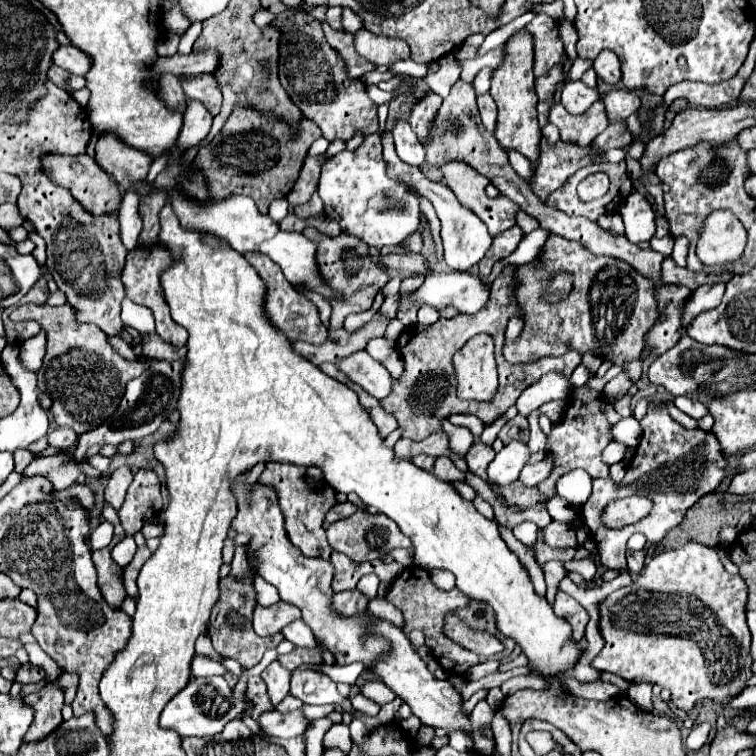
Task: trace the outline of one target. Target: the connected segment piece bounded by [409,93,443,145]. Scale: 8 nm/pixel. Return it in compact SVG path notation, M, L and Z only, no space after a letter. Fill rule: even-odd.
M427 93L415 107L413 107L413 113L411 113L411 127L413 131L417 133L419 141L425 145L429 141L429 135L431 135L431 127L433 127L433 121L439 113L439 107L441 107L443 99L435 93Z

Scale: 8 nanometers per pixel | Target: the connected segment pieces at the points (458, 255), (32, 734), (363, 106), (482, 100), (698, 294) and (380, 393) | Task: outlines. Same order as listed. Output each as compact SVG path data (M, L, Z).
M385 131L381 135L381 139L383 139L383 159L387 161L389 177L399 179L399 181L405 181L413 191L423 193L431 201L431 205L435 207L437 217L441 221L441 239L443 239L443 247L445 247L445 263L451 269L455 269L455 271L467 271L473 265L477 265L481 261L481 257L489 251L489 245L493 241L491 235L489 235L489 231L487 231L487 225L471 209L465 209L465 205L461 205L457 201L457 197L453 195L453 191L447 185L433 183L417 167L403 163L397 157L397 153L395 153L395 145L393 145L393 135L391 133Z
M47 683L41 691L27 695L25 705L33 705L33 723L29 731L25 733L23 741L41 741L41 737L47 737L61 725L61 707L63 707L63 693L55 689L51 683Z
M301 9L299 15L271 21L281 31L281 53L279 53L279 79L287 95L301 109L301 113L315 121L323 137L329 141L349 141L357 131L361 135L375 133L379 129L377 105L369 99L365 85L359 79L351 79L345 73L345 63L339 61L339 53L325 41L321 33L321 21L309 11Z
M489 93L477 95L477 105L479 105L479 113L481 113L481 121L483 121L485 129L493 131L495 121L497 121L497 105L495 105L493 97Z
M725 283L701 285L699 289L695 289L683 311L683 327L687 327L689 321L693 321L693 317L697 317L699 313L717 307L721 303L723 293L725 293Z
M359 351L339 363L339 369L365 391L369 391L377 399L385 399L391 393L393 377L389 371L375 359L369 357L367 351Z

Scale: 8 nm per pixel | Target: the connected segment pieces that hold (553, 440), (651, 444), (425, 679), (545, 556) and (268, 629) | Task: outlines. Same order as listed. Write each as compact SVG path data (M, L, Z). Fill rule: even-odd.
M583 385L583 387L573 387L569 399L571 401L567 405L567 411L563 415L561 425L553 427L553 431L547 439L547 455L555 457L555 469L547 481L537 485L537 489L547 499L557 495L555 481L559 479L561 473L565 473L565 469L585 469L595 479L597 477L609 477L609 465L603 463L601 453L613 441L613 433L611 433L611 423L607 421L607 417L603 413L603 405L605 405L603 393Z
M653 399L649 403L647 415L639 423L645 431L643 443L639 445L643 449L637 449L637 453L633 455L633 459L627 467L627 473L617 487L617 495L619 497L627 497L627 495L647 497L653 503L649 515L643 517L641 521L637 521L635 529L609 529L609 533L597 533L597 527L595 527L595 485L597 485L597 481L595 479L593 479L591 497L583 505L585 523L591 529L591 535L597 543L599 561L607 569L619 569L619 571L625 569L625 543L633 533L643 533L643 535L647 535L649 543L657 545L669 529L673 529L677 523L681 523L685 511L693 503L697 503L703 495L713 493L719 487L721 479L725 477L725 469L727 469L727 459L723 457L717 437L711 431L709 433L701 431L701 429L689 431L689 429L681 427L663 409L661 399Z
M381 619L373 621L373 629L393 643L391 653L383 655L377 661L377 667L375 667L377 673L375 675L389 689L393 689L397 697L401 697L405 703L409 703L409 707L413 709L413 715L417 715L423 725L429 725L429 727L435 727L435 729L445 729L447 733L463 731L469 737L473 737L473 727L471 727L469 715L463 711L463 697L453 687L453 683L439 681L439 679L433 677L433 673L427 669L427 663L419 659L419 655L413 651L409 639L405 637L405 633L401 629L397 629L395 625L381 621Z
M539 531L539 537L537 537L537 543L533 545L533 551L535 551L535 559L537 559L539 567L543 567L551 559L567 559L567 561L571 561L575 557L575 553L577 553L577 549L549 549L545 545L545 541L541 541L541 531Z
M279 601L271 607L257 607L253 613L253 629L257 635L267 637L267 635L275 635L281 631L281 627L285 627L285 623L299 619L301 613L295 605L289 605L285 601Z

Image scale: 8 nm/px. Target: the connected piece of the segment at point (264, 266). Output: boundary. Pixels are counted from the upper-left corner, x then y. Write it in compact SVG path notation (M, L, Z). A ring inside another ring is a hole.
M245 253L247 261L257 269L257 273L263 277L263 281L267 283L267 303L265 309L269 313L269 319L289 337L289 339L303 339L307 343L313 345L321 345L327 339L327 329L323 327L321 319L319 319L319 309L303 295L299 295L289 281L283 277L281 269L277 263L273 263L269 257L265 257L263 253Z

